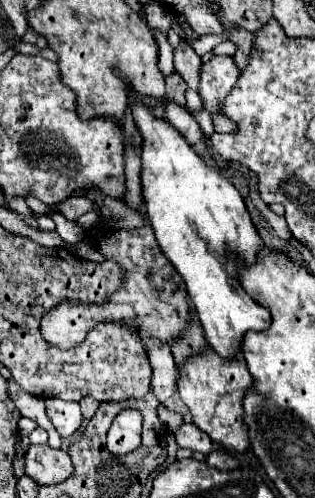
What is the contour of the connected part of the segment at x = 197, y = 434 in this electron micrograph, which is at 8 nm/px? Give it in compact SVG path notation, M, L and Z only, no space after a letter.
M183 423L175 431L175 441L177 441L179 447L187 447L187 449L199 451L203 455L207 455L213 447L213 443L209 443L209 435L199 431L199 427L193 425L193 423Z

